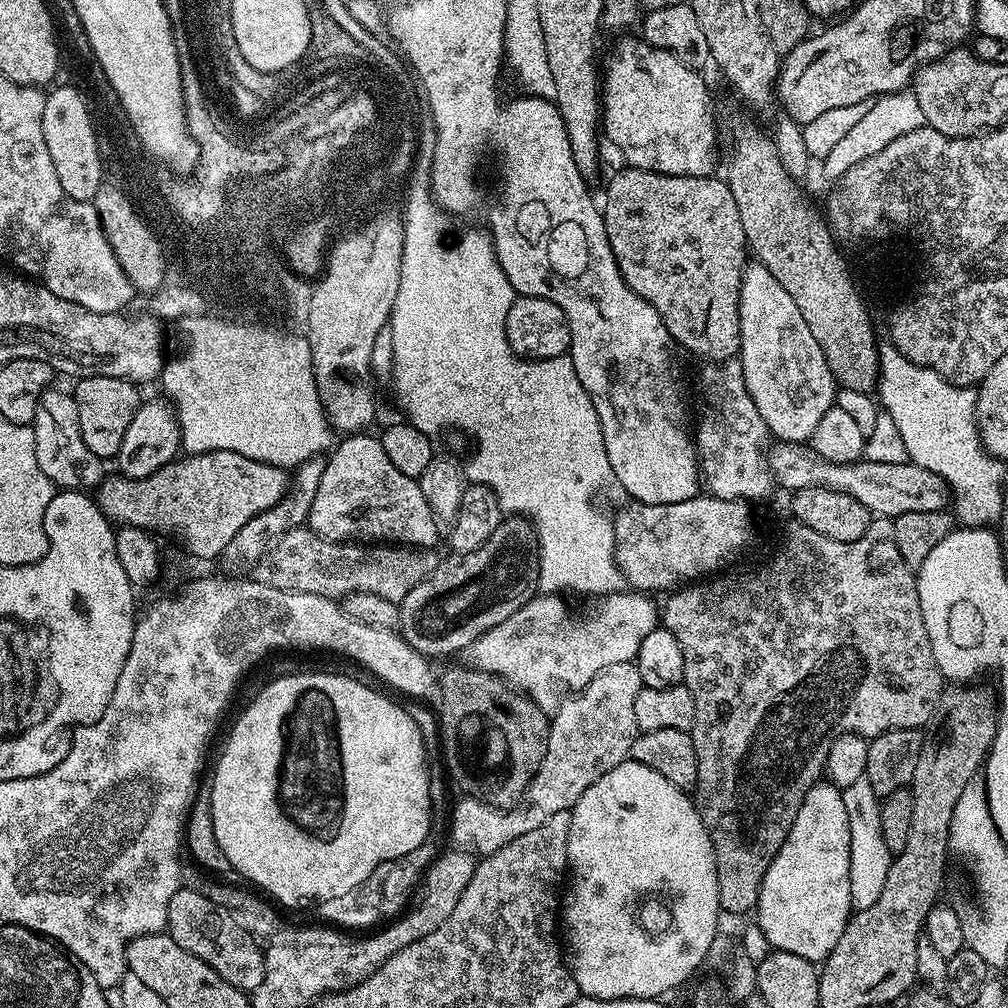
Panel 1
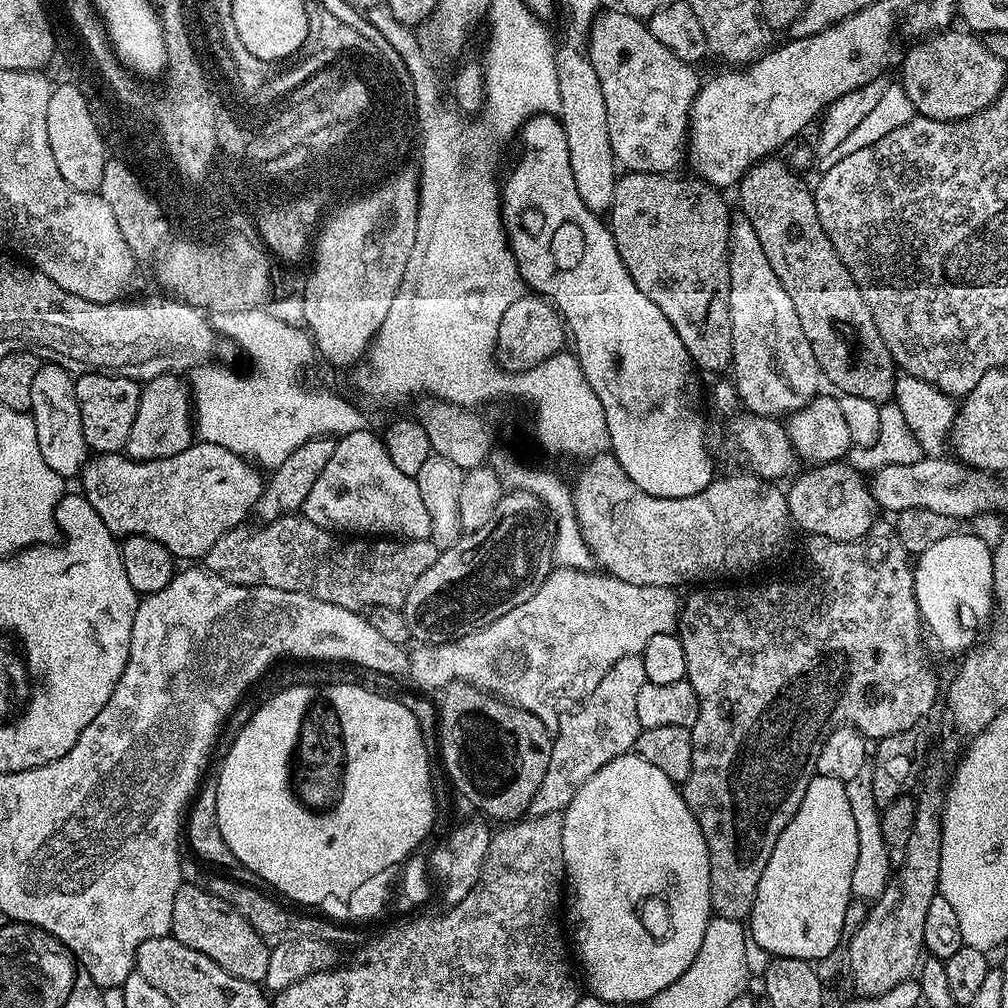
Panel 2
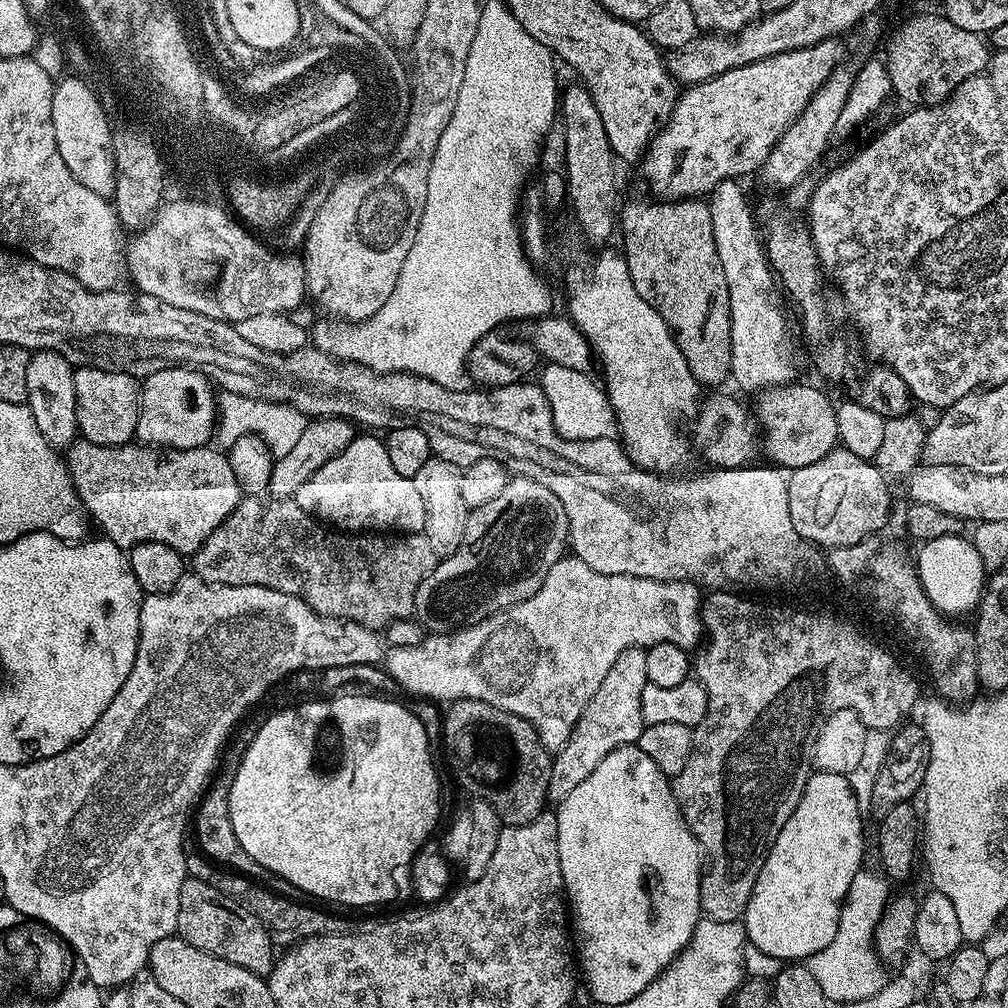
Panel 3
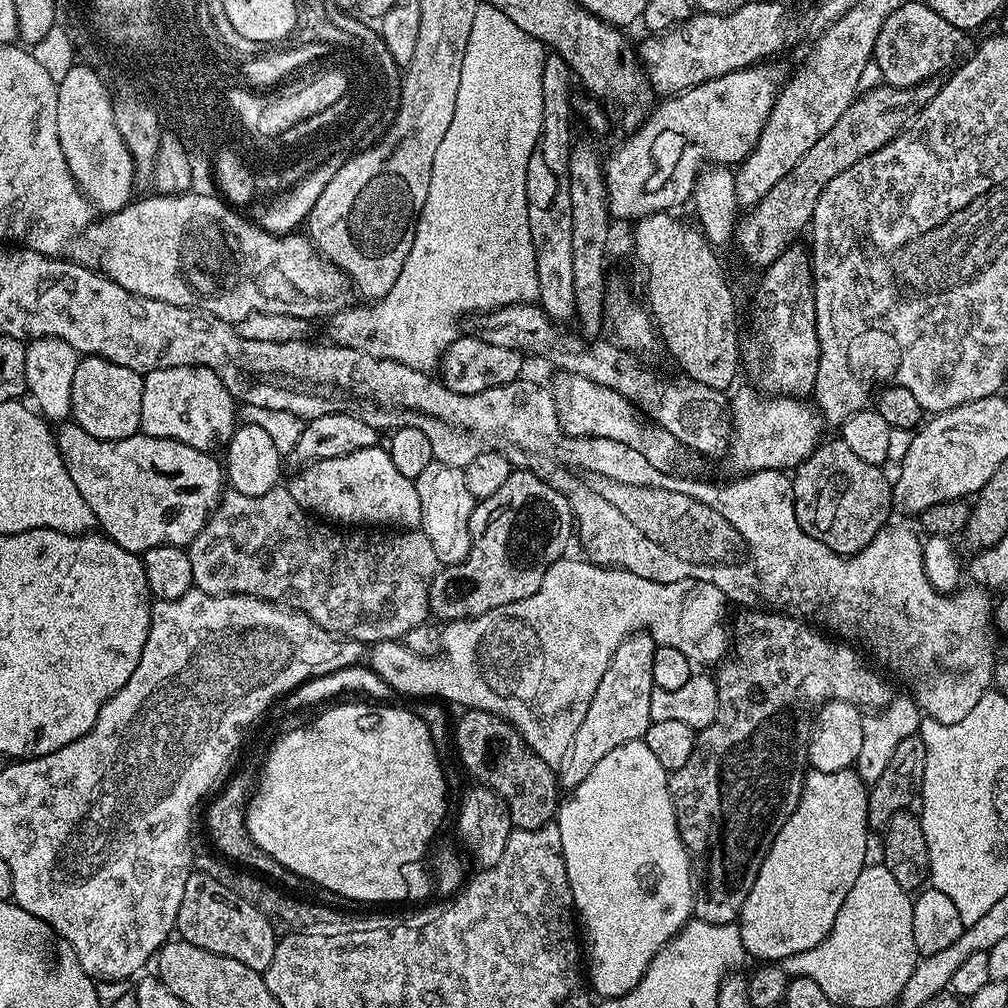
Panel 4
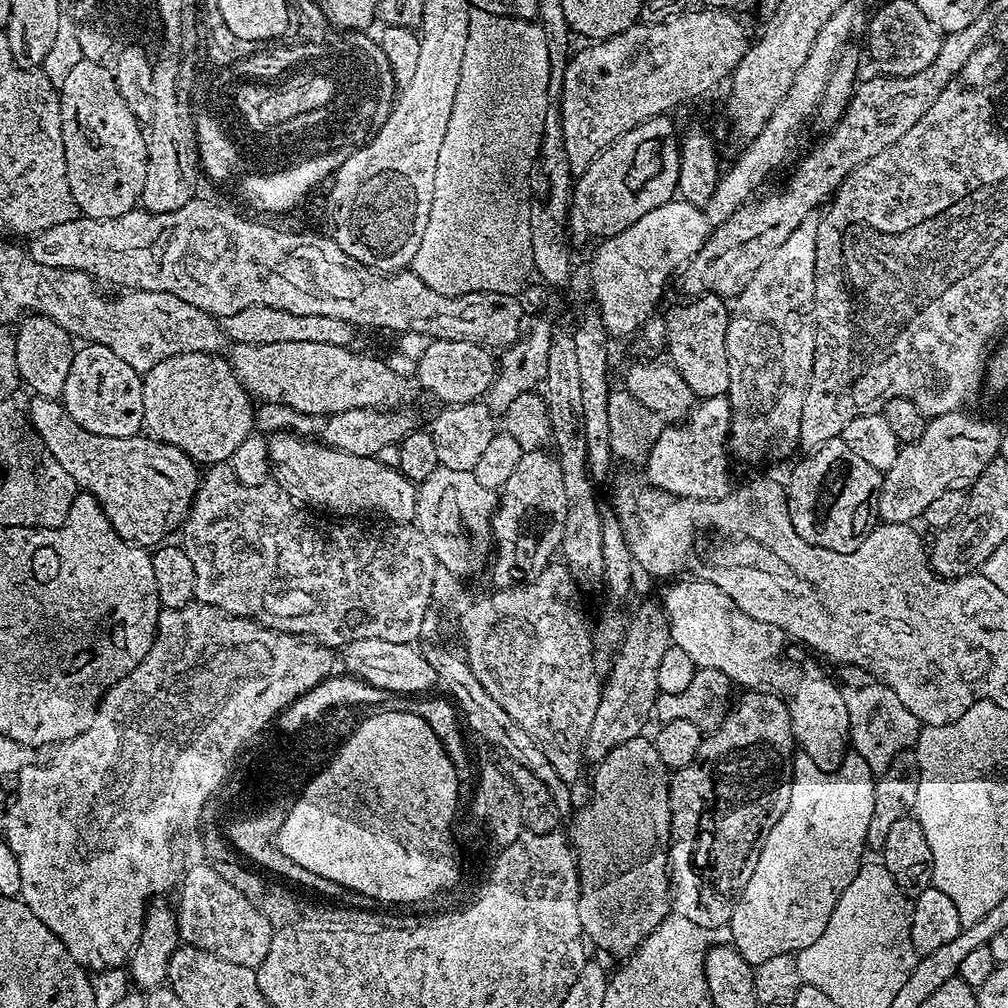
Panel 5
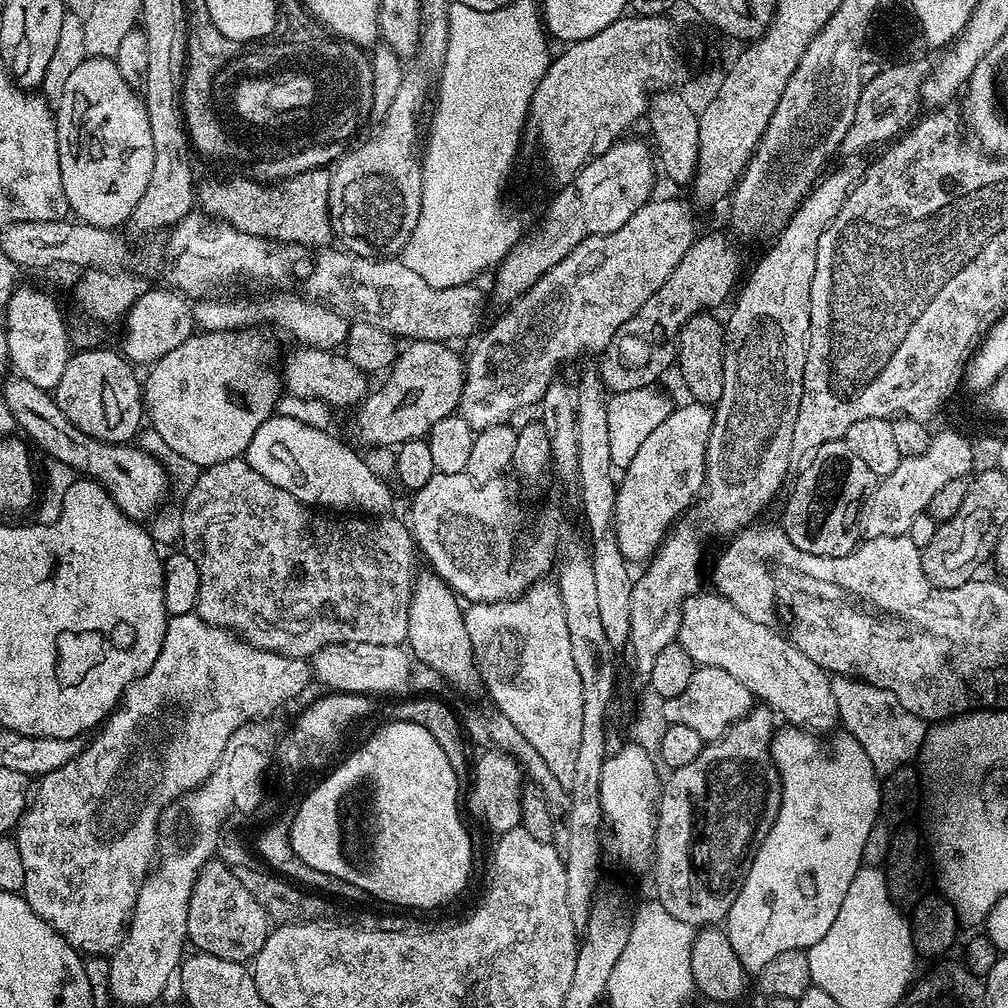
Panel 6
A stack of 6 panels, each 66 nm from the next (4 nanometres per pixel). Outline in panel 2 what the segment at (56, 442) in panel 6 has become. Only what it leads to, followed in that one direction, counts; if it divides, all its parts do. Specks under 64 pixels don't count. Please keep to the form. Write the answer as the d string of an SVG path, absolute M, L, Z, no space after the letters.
M203 442L193 443L191 448L182 450L173 456L167 456L161 460L131 460L127 454L96 454L89 459L88 463L82 469L82 481L84 480L84 489L82 495L85 501L94 506L94 510L98 514L98 518L102 518L102 522L106 522L106 526L111 530L112 535L117 538L126 536L145 536L146 538L154 538L158 542L162 542L166 546L166 550L170 550L172 555L180 562L196 562L205 556L207 552L214 546L214 542L218 542L218 538L222 538L231 528L239 528L245 523L247 516L253 515L258 498L264 493L265 477L260 477L261 469L255 463L249 462L244 456L231 452L225 446L207 444Z

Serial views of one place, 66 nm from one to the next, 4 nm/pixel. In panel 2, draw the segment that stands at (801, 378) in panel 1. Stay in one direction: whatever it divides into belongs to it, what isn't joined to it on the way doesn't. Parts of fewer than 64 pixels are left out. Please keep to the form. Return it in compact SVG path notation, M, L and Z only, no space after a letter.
M743 218L732 221L728 235L728 269L732 327L730 372L736 375L735 395L755 416L787 417L806 407L821 391L820 367L814 358L814 350L810 350L810 342L806 342L806 334L802 334L790 294L782 290L778 274L774 274L762 251L762 242L758 242L754 228Z

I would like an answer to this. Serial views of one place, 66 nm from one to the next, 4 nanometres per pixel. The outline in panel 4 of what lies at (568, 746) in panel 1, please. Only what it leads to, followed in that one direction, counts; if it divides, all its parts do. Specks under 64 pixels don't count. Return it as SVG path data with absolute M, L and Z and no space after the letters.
M641 630L627 636L618 650L614 650L614 658L610 658L610 666L606 666L606 674L602 674L598 690L594 690L586 718L582 718L582 726L578 726L578 734L574 734L574 742L560 763L558 784L561 789L577 788L582 778L586 778L586 774L590 774L590 770L594 770L594 766L610 754L610 750L644 737L652 724L650 694L654 687L654 654L657 647L652 633Z

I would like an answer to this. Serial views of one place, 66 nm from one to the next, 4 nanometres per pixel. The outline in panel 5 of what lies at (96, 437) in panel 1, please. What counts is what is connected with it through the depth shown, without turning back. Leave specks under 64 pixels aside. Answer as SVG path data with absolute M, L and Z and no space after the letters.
M84 342L73 351L70 374L66 374L62 403L66 414L70 414L70 418L74 418L78 426L82 426L82 430L90 430L90 434L102 434L106 438L126 438L137 435L144 428L143 393L144 381L141 373L136 372L134 366L129 366L123 358L118 358L118 354L110 350L110 346Z

